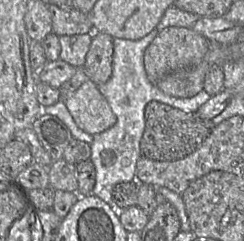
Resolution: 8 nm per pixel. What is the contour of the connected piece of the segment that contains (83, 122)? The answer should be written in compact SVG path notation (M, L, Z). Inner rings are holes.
M91 80L85 81L64 102L76 125L88 134L102 133L116 123L108 101Z

